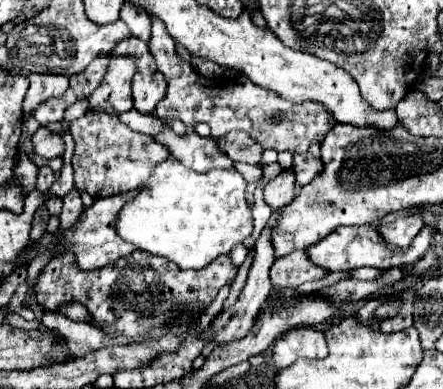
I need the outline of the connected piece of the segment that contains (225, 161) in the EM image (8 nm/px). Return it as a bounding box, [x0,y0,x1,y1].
[155,129,235,173]

